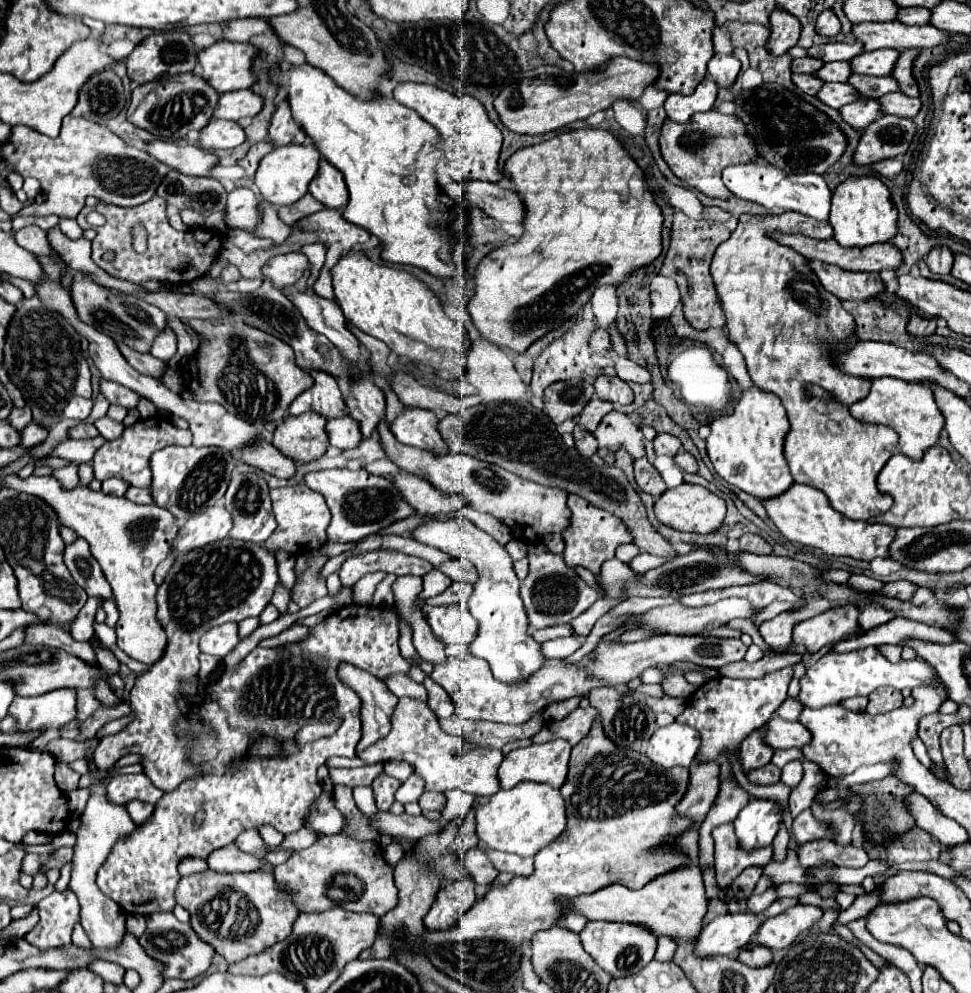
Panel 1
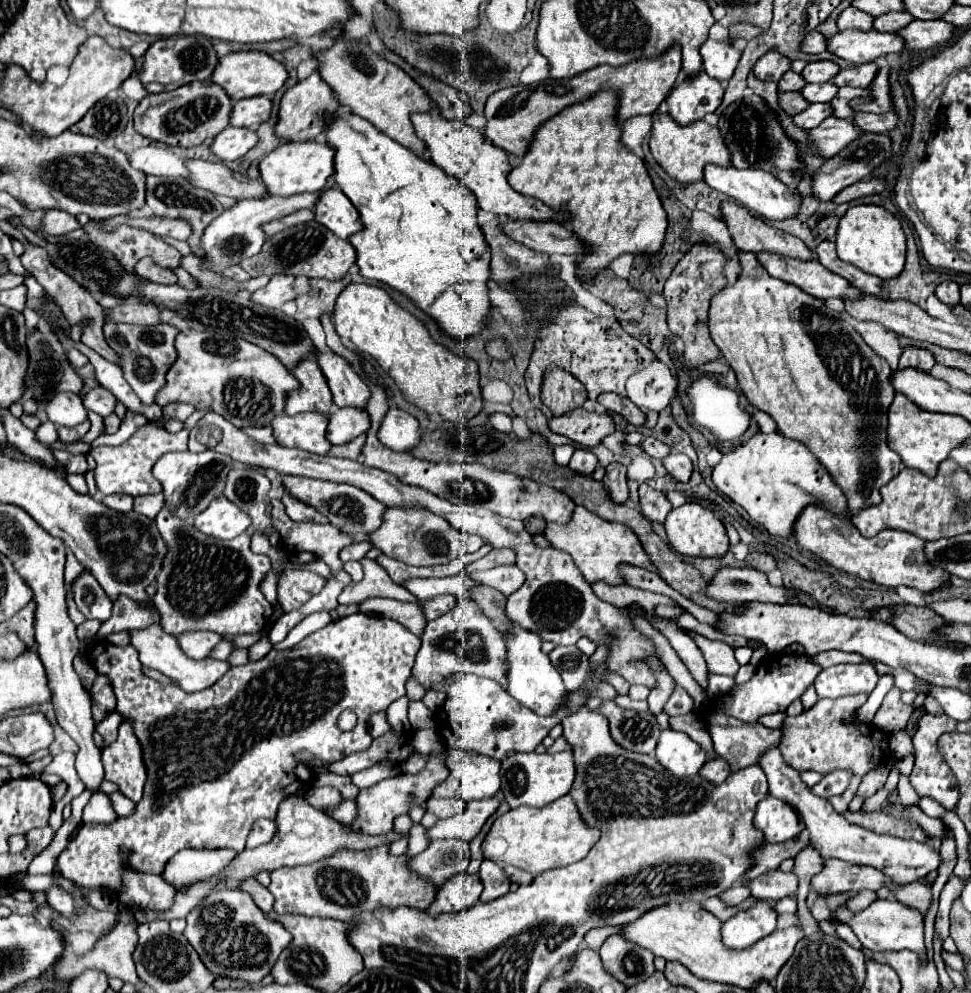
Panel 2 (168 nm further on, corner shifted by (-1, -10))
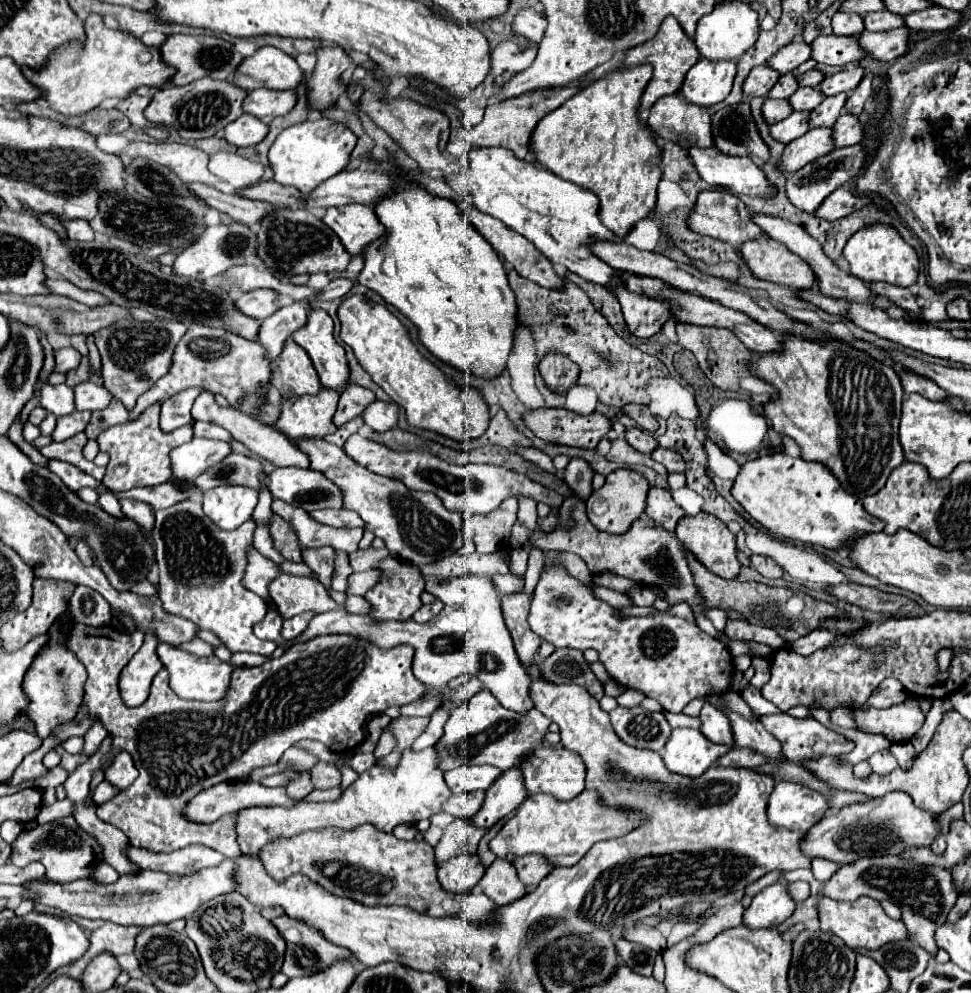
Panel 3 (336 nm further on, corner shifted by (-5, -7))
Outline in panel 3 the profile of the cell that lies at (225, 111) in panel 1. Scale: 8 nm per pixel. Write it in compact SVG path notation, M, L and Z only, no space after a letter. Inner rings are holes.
M252 90L248 92L244 100L244 112L256 116L256 118L266 118L272 120L276 116L284 116L284 112L290 112L292 106L296 104L296 96L292 90Z

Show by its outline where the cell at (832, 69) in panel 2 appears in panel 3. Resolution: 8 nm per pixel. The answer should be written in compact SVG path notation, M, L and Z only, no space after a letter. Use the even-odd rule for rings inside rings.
M808 70L808 72L804 72L804 74L798 74L796 72L796 78L798 78L798 82L800 82L800 86L818 86L822 80L824 80L824 74L820 72L820 70Z

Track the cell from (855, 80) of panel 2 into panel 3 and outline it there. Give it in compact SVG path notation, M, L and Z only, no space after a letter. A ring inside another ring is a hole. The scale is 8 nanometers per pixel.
M856 66L852 70L842 70L842 72L836 72L832 76L826 76L824 82L820 84L820 90L826 96L834 96L838 92L848 92L848 90L854 90L858 86L862 76L864 76L862 66Z

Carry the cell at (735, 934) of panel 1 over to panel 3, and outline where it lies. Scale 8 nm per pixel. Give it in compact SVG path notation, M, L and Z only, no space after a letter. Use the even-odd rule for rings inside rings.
M776 882L752 898L752 904L742 916L742 924L748 926L748 930L776 928L794 912L794 906L796 904L786 892L786 886L782 882Z

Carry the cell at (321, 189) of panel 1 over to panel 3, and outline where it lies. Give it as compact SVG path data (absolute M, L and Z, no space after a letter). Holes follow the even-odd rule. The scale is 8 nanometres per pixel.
M364 204L328 208L324 222L336 232L336 236L352 256L360 254L366 244L370 244L384 232L384 226L380 224L372 208Z

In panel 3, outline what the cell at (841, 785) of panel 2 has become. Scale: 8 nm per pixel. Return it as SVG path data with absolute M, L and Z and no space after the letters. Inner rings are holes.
M890 750L872 754L872 756L868 758L868 764L870 764L872 772L878 772L878 774L888 774L890 770L898 768L898 762L896 762L896 758L890 754Z

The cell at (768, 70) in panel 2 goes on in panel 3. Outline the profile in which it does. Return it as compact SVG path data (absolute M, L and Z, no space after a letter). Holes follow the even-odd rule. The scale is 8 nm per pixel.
M766 64L752 68L752 72L748 74L746 82L744 82L744 92L752 94L752 96L764 96L772 90L772 86L778 82L780 74L774 68L768 68Z

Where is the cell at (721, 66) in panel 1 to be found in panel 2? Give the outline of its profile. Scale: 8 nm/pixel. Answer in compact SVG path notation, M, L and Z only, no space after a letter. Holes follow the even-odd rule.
M708 37L700 47L700 55L702 55L704 71L710 77L726 83L732 77L732 73L736 71L742 51L738 51L730 39L728 41L714 41Z

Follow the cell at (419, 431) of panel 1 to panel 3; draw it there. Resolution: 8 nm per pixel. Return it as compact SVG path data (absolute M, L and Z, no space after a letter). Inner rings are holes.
M376 400L374 404L370 404L370 406L364 410L362 418L364 418L364 422L366 422L370 428L374 428L376 432L386 432L388 428L396 428L396 424L398 424L398 414L400 414L400 408L398 408L394 402L386 404L386 402Z

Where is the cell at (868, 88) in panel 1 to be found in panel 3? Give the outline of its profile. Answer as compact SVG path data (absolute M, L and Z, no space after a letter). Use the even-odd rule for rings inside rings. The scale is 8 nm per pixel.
M840 92L836 96L828 96L818 108L812 110L810 128L816 128L816 126L832 128L832 124L836 124L836 116L840 116L840 112L842 112L846 100L848 100L848 92Z

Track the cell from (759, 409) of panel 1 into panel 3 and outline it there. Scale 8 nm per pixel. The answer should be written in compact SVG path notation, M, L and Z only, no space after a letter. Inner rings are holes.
M784 452L744 462L734 478L732 496L772 534L804 544L820 544L832 550L844 548L852 536L880 532L884 528L884 522L872 518L856 496L844 492L836 476L832 476L824 464L792 458Z

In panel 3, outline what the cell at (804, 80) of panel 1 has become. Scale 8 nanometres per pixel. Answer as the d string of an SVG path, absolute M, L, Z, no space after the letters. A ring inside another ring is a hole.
M766 98L764 106L762 106L762 114L766 118L768 124L776 124L780 120L784 120L786 116L792 114L792 106L788 104L788 100L780 98L780 100L774 100L774 98Z

